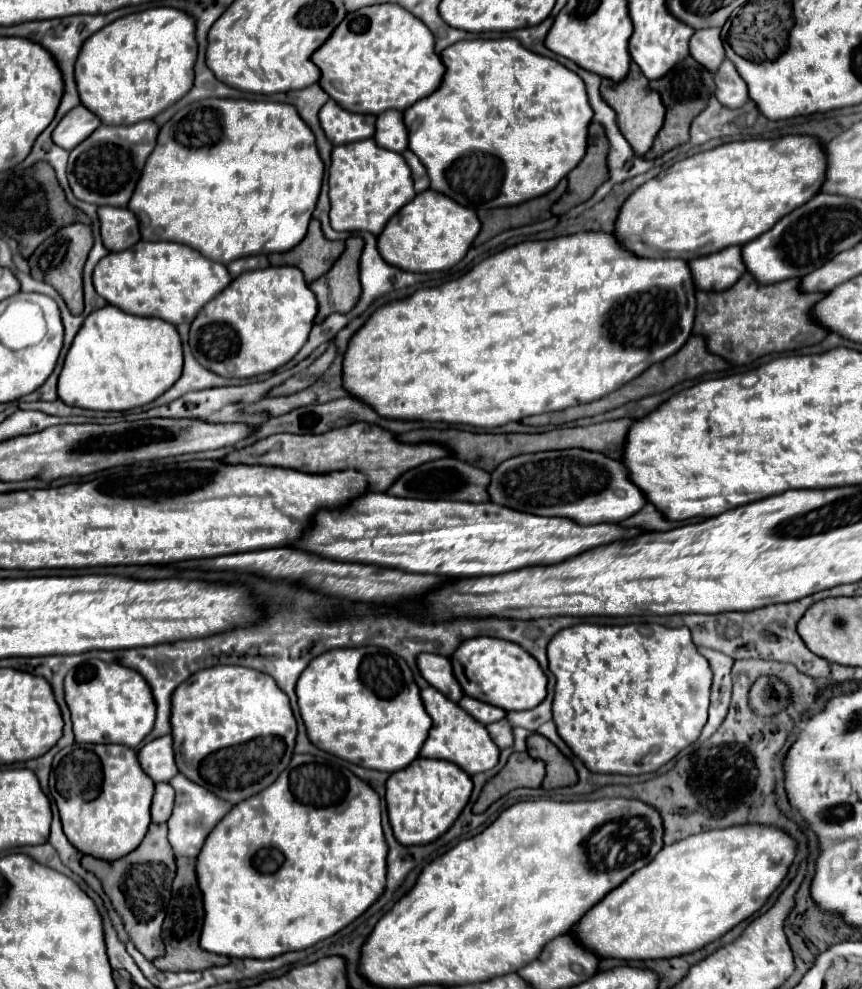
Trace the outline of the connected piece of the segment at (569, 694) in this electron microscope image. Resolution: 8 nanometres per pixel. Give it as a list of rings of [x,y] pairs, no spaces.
[[[576,624],[568,630],[560,630],[556,638],[548,644],[548,662],[550,672],[556,676],[556,694],[554,694],[554,722],[558,728],[560,738],[572,748],[572,752],[588,766],[592,772],[602,774],[646,774],[654,772],[660,766],[664,766],[668,760],[672,760],[680,750],[696,742],[700,736],[706,718],[708,718],[708,702],[710,702],[710,684],[712,684],[712,670],[704,656],[698,654],[696,646],[692,644],[690,630],[688,628],[666,628],[660,624],[652,624],[648,630],[650,636],[642,634],[638,626],[626,624],[626,626],[596,626],[596,624]]]

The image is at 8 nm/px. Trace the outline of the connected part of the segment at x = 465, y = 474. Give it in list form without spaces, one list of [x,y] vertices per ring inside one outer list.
[[[440,458],[434,462],[426,462],[418,468],[404,472],[396,484],[392,484],[386,492],[402,498],[422,498],[422,500],[464,500],[464,502],[488,502],[490,474],[482,468],[470,466],[458,458]]]

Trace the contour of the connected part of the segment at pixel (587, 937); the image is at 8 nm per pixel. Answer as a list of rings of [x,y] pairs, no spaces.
[[[754,822],[684,838],[676,844],[664,846],[664,850],[660,850],[648,866],[640,868],[632,874],[632,878],[628,878],[628,882],[612,890],[612,894],[608,894],[596,910],[590,910],[588,918],[584,918],[584,922],[580,922],[580,926],[572,932],[602,958],[644,960],[694,952],[758,912],[786,878],[788,868],[796,858],[796,850],[798,842],[782,828]]]

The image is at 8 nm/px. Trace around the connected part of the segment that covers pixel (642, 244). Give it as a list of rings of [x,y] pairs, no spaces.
[[[788,134],[772,140],[742,140],[698,152],[676,162],[656,178],[642,184],[622,204],[616,220],[616,238],[636,256],[692,260],[732,244],[746,244],[768,232],[780,218],[810,202],[822,188],[828,170],[828,154],[816,136]]]

